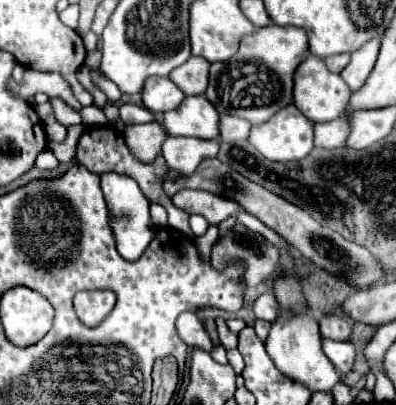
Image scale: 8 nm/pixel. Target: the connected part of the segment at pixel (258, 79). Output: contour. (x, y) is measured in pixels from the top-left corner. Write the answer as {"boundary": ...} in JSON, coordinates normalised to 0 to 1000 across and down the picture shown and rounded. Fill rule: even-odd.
{"boundary":[[[679,59],[609,99],[604,128],[573,153],[533,158],[523,247],[553,281],[583,281],[634,306],[674,301],[694,277],[740,252],[740,183],[780,123],[775,79],[745,64]]]}

